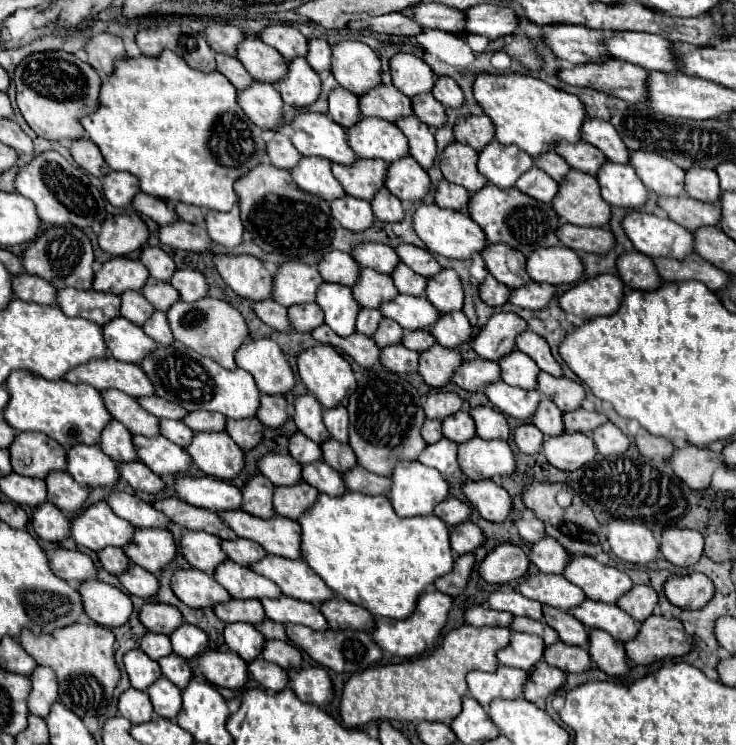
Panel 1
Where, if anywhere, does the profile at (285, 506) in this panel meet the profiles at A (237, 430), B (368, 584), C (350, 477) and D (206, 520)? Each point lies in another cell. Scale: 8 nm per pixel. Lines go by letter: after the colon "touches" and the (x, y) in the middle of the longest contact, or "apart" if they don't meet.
A: apart
B: touches (310, 507)
C: apart
D: apart

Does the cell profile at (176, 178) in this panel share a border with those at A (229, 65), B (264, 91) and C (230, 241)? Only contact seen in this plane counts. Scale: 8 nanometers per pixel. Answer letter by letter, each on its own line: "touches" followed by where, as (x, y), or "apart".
A: touches (228, 79)
B: touches (247, 116)
C: touches (222, 211)

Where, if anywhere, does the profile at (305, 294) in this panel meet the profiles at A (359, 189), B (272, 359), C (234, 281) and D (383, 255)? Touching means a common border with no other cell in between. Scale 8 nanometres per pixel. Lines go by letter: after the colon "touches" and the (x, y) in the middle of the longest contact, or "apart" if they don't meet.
A: apart
B: apart
C: touches (273, 286)
D: apart

